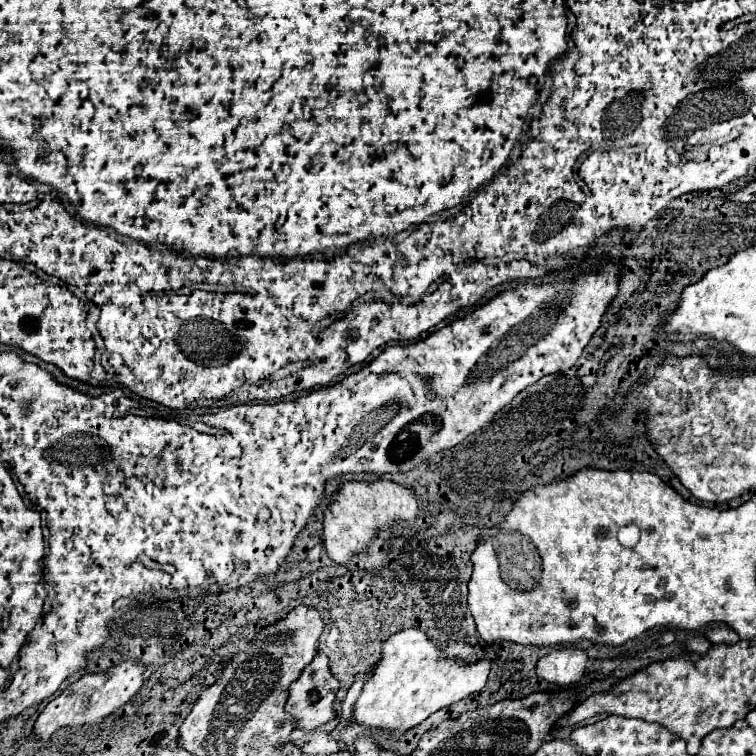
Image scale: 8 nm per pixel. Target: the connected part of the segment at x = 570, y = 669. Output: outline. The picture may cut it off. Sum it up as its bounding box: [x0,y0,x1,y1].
[536,649,588,689]

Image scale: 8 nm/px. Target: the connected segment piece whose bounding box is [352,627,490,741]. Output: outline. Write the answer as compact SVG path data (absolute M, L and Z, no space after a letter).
M416 627L394 633L382 647L382 657L374 665L372 675L364 683L362 695L354 703L354 721L374 731L388 731L396 741L412 727L420 725L432 713L452 705L472 693L478 693L490 673L490 661L466 665L442 657L432 641Z

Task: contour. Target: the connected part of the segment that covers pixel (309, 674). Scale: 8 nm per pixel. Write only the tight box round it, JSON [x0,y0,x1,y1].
[286,653,338,731]

